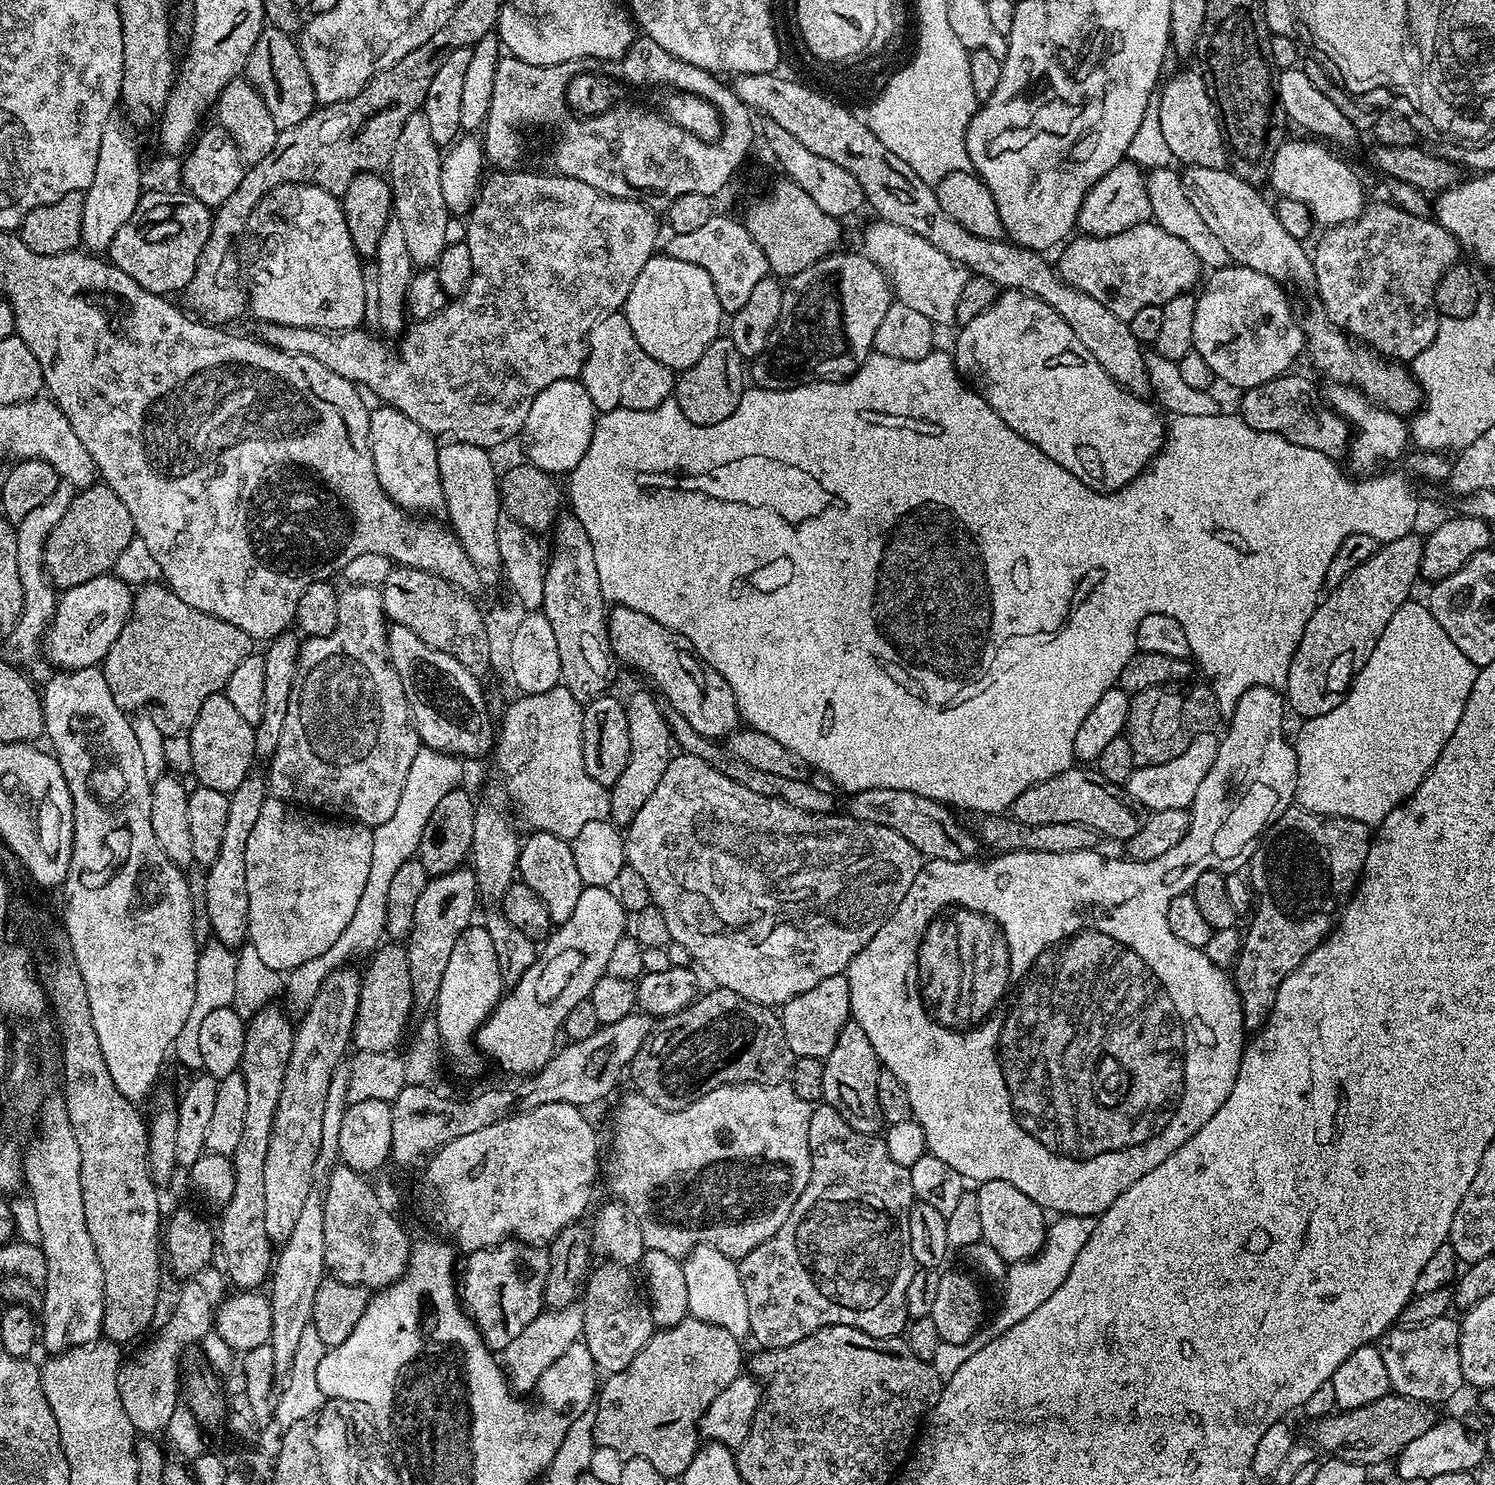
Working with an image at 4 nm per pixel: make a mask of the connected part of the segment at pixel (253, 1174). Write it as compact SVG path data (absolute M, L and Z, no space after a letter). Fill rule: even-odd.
M269 1006L247 1021L244 1029L246 1042L242 1050L238 1071L246 1082L246 1119L238 1150L231 1154L234 1174L234 1192L219 1213L218 1252L224 1255L224 1268L240 1290L256 1290L269 1279L274 1263L274 1245L266 1234L266 1194L262 1187L266 1170L266 1150L270 1150L270 1134L286 1066L290 1062L294 1024L287 1011L280 1006ZM277 1007L277 1008L276 1008Z

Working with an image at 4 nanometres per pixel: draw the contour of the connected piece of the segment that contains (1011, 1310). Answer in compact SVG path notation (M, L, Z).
M1065 1216L1047 1225L1044 1245L1037 1256L1029 1260L1020 1260L1017 1264L1007 1269L1006 1283L1004 1288L1004 1305L999 1306L996 1315L1000 1317L1000 1328L1010 1330L1010 1326L1018 1326L1026 1314L1034 1314L1062 1282L1066 1282L1066 1274L1070 1274L1070 1266L1074 1266L1078 1254L1082 1254L1082 1246L1090 1242L1090 1234L1094 1234L1094 1226L1097 1217L1094 1216Z

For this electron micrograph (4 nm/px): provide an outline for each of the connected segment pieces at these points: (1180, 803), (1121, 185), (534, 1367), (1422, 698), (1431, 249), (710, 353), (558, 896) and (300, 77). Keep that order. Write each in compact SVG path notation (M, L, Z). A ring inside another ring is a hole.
M1207 732L1194 738L1188 749L1178 754L1178 758L1170 758L1170 762L1162 762L1158 766L1136 766L1126 783L1128 799L1139 805L1141 809L1148 808L1149 813L1158 810L1191 809L1194 794L1198 794L1202 778L1206 778L1210 766L1214 766L1214 758L1218 758L1219 745L1217 733Z
M1127 158L1120 161L1114 170L1110 170L1088 191L1086 198L1080 207L1080 213L1076 219L1079 231L1085 236L1117 236L1122 230L1130 230L1130 226L1143 224L1152 220L1152 207L1148 197L1145 169Z
M579 1303L571 1304L565 1308L541 1310L534 1322L510 1342L502 1353L502 1367L508 1377L509 1385L517 1394L528 1394L535 1389L538 1378L546 1374L546 1366L554 1366L570 1346L574 1346L584 1334L584 1309Z
M1409 600L1386 622L1378 646L1374 646L1343 702L1330 713L1307 717L1301 723L1303 726L1294 740L1299 764L1295 803L1310 813L1348 817L1369 828L1380 825L1412 795L1441 756L1462 718L1477 671L1476 664L1450 642L1450 634L1438 626L1427 605Z
M1393 202L1387 204L1369 203L1364 211L1354 220L1348 220L1345 224L1333 224L1327 229L1328 232L1316 244L1316 252L1311 253L1312 258L1312 275L1314 277L1314 289L1320 295L1319 307L1322 309L1328 320L1339 328L1342 332L1347 332L1349 336L1355 338L1359 343L1367 344L1369 348L1386 356L1390 360L1397 362L1412 362L1418 358L1418 354L1422 350L1426 350L1428 346L1434 342L1435 335L1438 334L1440 326L1441 314L1436 309L1436 287L1442 278L1442 274L1446 274L1446 270L1450 270L1450 266L1454 266L1462 256L1460 244L1450 234L1450 230L1446 230L1440 225L1440 221L1435 218L1416 217L1414 214L1408 214L1406 210L1399 207Z
M718 338L702 350L702 358L694 362L694 366L683 369L679 373L674 384L674 399L676 405L695 424L717 424L730 414L738 406L742 394L746 390L746 364L734 350L734 342L731 338Z
M533 831L524 836L520 845L520 857L516 863L519 879L538 898L542 898L542 906L546 906L546 914L550 914L553 925L559 926L574 914L574 905L578 903L578 894L582 894L585 884L578 874L577 863L574 862L574 850L569 841L558 838L549 832Z
M265 26L260 32L258 42L254 42L254 50L250 50L246 79L258 90L258 94L262 94L262 102L266 102L266 110L270 110L270 118L274 118L277 130L298 126L298 122L318 107L299 43L289 33L277 28Z

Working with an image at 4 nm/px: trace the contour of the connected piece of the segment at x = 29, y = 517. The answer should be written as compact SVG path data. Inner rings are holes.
M62 482L58 490L54 490L54 494L50 494L46 502L42 502L42 506L30 510L30 514L26 514L26 518L22 518L15 525L18 538L18 576L22 578L23 608L14 630L2 644L3 659L10 664L25 666L24 664L30 663L36 655L38 657L41 655L44 637L56 613L58 599L57 589L52 579L48 577L48 571L44 569L44 547L46 538L50 538L54 526L58 526L58 522L62 522L62 518L65 517L66 510L70 510L73 495L73 485Z

